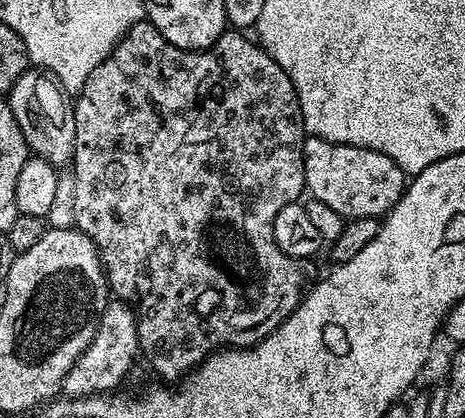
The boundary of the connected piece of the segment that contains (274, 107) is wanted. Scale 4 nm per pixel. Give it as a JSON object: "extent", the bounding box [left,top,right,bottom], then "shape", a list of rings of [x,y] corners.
{"extent":[72,18,308,382],"shape":[[[143,18],[139,24],[134,24],[119,40],[118,45],[114,47],[106,55],[104,60],[100,62],[100,66],[96,66],[92,70],[92,74],[84,82],[84,86],[73,101],[72,107],[74,110],[74,121],[76,122],[76,142],[74,143],[74,158],[72,161],[72,171],[74,173],[74,181],[76,182],[76,198],[74,199],[74,224],[79,232],[88,234],[92,238],[92,242],[97,246],[99,254],[102,256],[102,267],[106,270],[106,283],[110,285],[111,293],[117,299],[126,301],[131,305],[138,318],[138,346],[143,357],[154,360],[159,356],[159,360],[155,362],[154,368],[163,376],[163,381],[178,382],[183,379],[195,366],[202,363],[211,352],[219,351],[227,347],[229,336],[234,336],[237,332],[246,332],[249,328],[254,328],[255,341],[263,340],[269,332],[274,331],[282,321],[287,320],[296,309],[299,302],[302,301],[304,295],[304,287],[302,288],[302,267],[303,265],[294,257],[284,254],[284,250],[280,250],[280,246],[276,246],[276,238],[274,237],[274,223],[276,222],[276,214],[280,214],[280,210],[284,210],[284,206],[295,203],[299,199],[298,195],[303,195],[306,186],[306,175],[304,174],[304,158],[302,157],[302,145],[308,139],[306,127],[302,124],[302,111],[300,110],[300,102],[296,90],[292,86],[292,78],[288,78],[288,74],[284,74],[284,70],[277,64],[274,59],[267,54],[266,49],[261,44],[250,40],[249,35],[243,34],[238,30],[227,30],[223,32],[221,38],[214,43],[210,48],[204,48],[200,52],[191,52],[188,48],[177,48],[172,46],[172,42],[168,42],[160,34],[160,30],[156,30],[156,26],[151,24],[149,19]]]}

